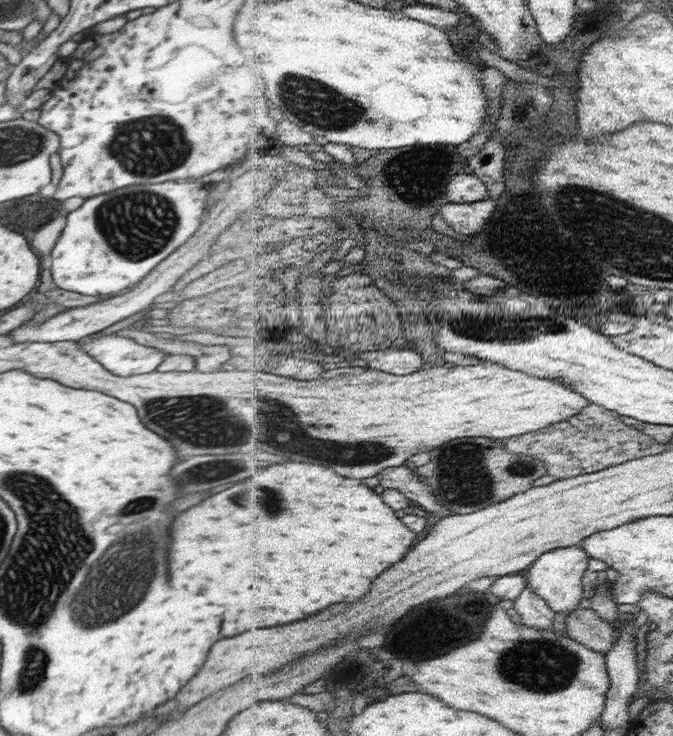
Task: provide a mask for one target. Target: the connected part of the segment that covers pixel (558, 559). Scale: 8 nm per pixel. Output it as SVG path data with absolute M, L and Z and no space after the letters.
M584 545L557 548L543 554L530 568L529 584L540 596L543 596L556 612L568 612L568 616L578 610L586 598L583 585L584 577L590 570L592 556Z

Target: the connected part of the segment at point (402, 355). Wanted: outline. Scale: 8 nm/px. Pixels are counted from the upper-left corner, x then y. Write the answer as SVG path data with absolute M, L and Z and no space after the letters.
M396 350L396 352L372 352L366 354L372 368L406 376L421 371L424 356L416 350Z

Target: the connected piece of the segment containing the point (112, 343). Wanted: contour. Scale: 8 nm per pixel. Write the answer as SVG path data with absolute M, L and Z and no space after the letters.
M85 338L80 341L83 349L93 358L96 358L103 371L111 372L116 376L128 377L156 371L159 364L166 358L158 348L151 346L132 346L130 340L122 338Z

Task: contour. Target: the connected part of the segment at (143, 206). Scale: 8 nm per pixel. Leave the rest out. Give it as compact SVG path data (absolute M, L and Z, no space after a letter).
M193 180L166 181L158 184L131 184L113 190L110 194L88 198L78 210L70 212L66 218L66 228L62 230L60 240L51 252L51 278L58 288L76 292L76 296L110 296L134 286L197 231L209 192L204 184Z

